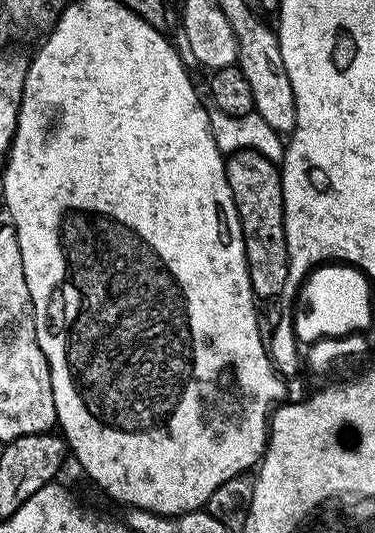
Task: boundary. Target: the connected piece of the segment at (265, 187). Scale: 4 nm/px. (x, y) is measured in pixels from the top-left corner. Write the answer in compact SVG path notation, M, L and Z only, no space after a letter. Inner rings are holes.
M254 149L237 150L226 158L225 164L229 191L235 200L239 222L243 228L251 286L256 298L278 298L289 275L289 255L283 226L285 211L280 166Z

